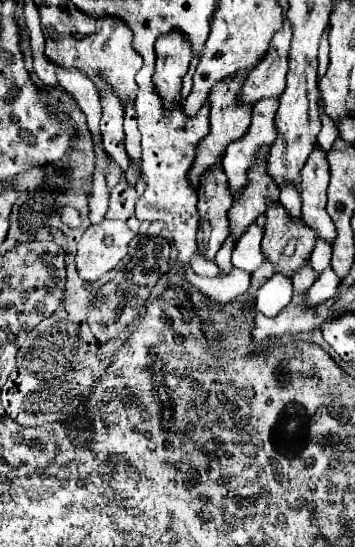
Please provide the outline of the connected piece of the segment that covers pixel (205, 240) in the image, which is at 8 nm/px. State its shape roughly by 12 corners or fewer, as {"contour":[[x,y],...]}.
{"contour":[[221,158],[199,180],[197,246],[209,260],[229,236]]}

